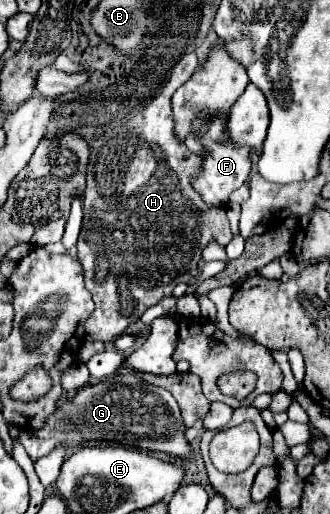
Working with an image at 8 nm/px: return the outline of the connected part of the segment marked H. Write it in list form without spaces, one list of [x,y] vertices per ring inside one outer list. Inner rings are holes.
[[[186,53],[174,66],[170,80],[162,92],[150,100],[140,114],[124,120],[112,130],[106,130],[90,152],[86,166],[86,192],[84,192],[84,222],[78,238],[78,260],[84,266],[86,288],[96,302],[94,314],[86,320],[86,338],[100,342],[114,342],[124,330],[140,320],[140,316],[160,302],[164,296],[172,296],[174,286],[188,284],[198,274],[198,260],[202,248],[210,238],[216,238],[222,246],[232,240],[230,222],[226,210],[208,208],[202,196],[190,186],[192,176],[200,170],[202,158],[192,154],[184,142],[174,136],[174,116],[170,108],[170,96],[182,86],[198,68],[196,54]]]

